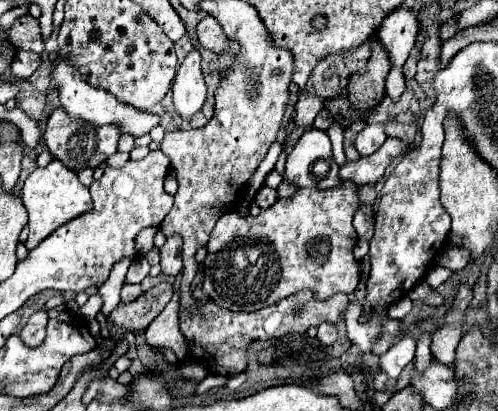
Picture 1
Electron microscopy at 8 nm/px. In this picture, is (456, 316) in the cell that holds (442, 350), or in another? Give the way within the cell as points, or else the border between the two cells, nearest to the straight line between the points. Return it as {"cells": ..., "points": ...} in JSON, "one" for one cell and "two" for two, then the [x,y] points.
{"cells":"one","points":[[450,333]]}

